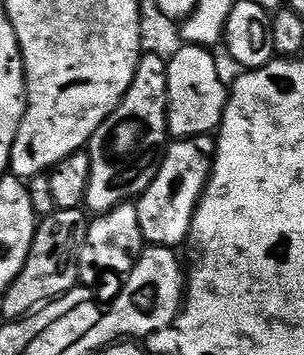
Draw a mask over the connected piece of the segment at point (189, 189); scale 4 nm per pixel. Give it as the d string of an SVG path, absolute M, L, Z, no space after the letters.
M208 134L179 138L167 145L162 163L156 172L156 180L137 199L140 216L140 232L143 239L152 246L178 248L190 236L192 216L198 207L200 196L210 179L210 169L214 163L215 139Z

